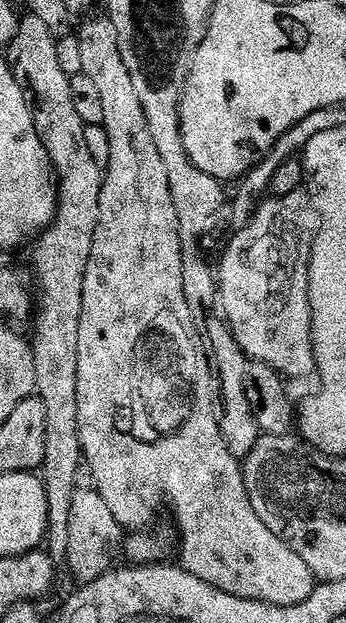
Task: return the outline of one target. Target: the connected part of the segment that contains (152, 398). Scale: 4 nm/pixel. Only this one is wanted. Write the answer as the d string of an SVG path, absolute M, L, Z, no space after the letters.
M107 17L89 19L76 32L79 49L83 56L82 75L91 77L91 82L99 88L103 105L103 124L109 142L109 163L103 169L105 184L99 197L99 225L95 229L95 241L91 245L91 261L87 261L87 273L83 277L83 313L79 321L79 441L83 452L83 463L93 474L93 483L97 491L78 489L75 501L71 501L71 534L69 537L69 553L67 564L73 570L78 584L84 585L95 581L101 575L114 570L113 563L123 551L123 534L121 527L130 527L130 532L144 531L154 526L153 518L166 499L173 506L173 515L177 518L176 530L179 532L179 563L187 573L199 577L199 581L207 581L215 589L223 593L231 593L231 597L243 597L247 601L259 601L272 607L290 607L299 605L311 597L315 580L311 569L307 569L303 557L295 553L263 521L259 521L259 513L255 513L255 505L247 497L245 472L242 464L227 449L227 441L219 429L217 405L213 394L211 369L205 352L205 341L201 328L195 325L195 317L191 317L191 309L187 305L187 297L183 293L183 253L181 252L181 230L179 217L175 213L175 201L171 201L171 189L167 185L167 165L163 165L163 157L159 157L159 149L155 149L155 141L151 138L151 129L147 129L147 116L143 114L143 105L131 81L131 73L123 61L123 53L119 49L119 37L115 33L115 25Z

